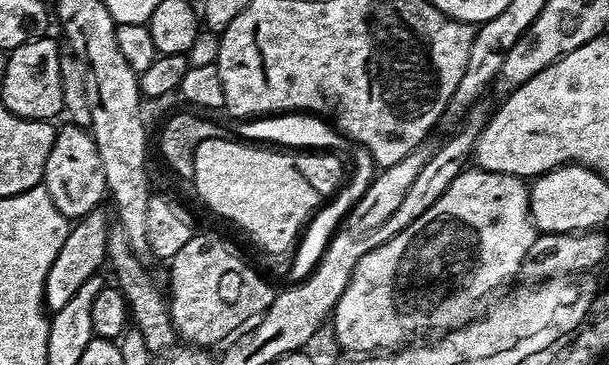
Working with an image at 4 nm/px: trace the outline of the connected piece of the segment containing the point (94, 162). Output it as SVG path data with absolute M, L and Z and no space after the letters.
M70 122L58 125L53 150L49 150L49 159L45 162L42 187L47 189L49 198L53 198L53 206L57 206L57 210L61 210L61 214L68 218L88 216L102 205L99 203L108 195L105 166L101 166L101 154L97 154L95 140L88 129L78 128Z

